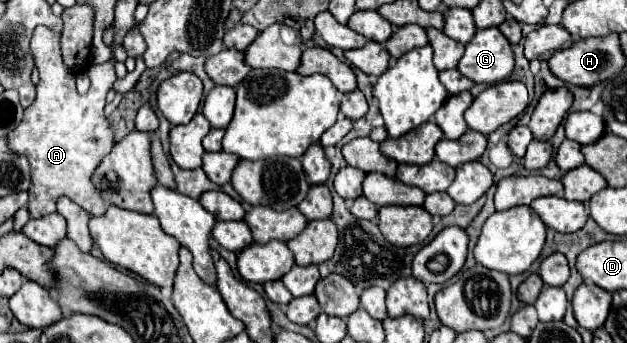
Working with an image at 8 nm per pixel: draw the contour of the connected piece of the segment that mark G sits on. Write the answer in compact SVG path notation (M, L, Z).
M499 28L477 30L473 40L465 46L457 70L473 82L497 84L513 72L513 50Z

